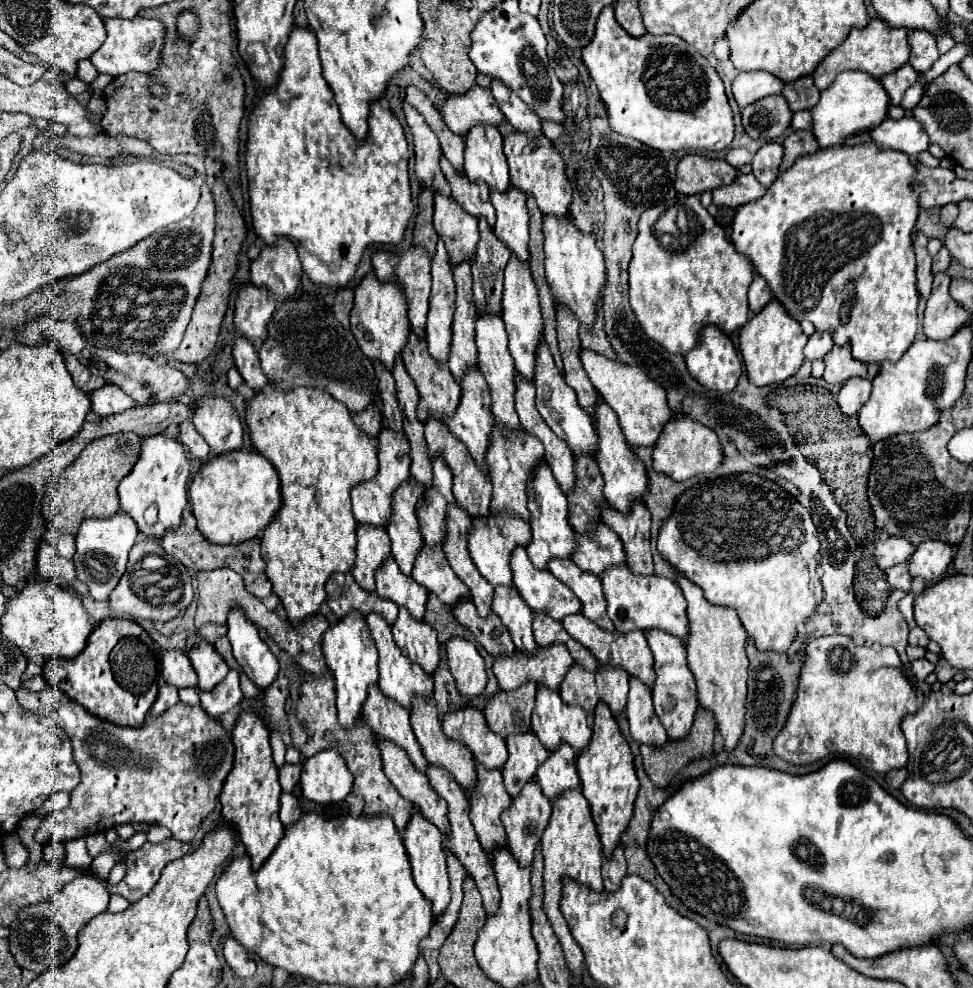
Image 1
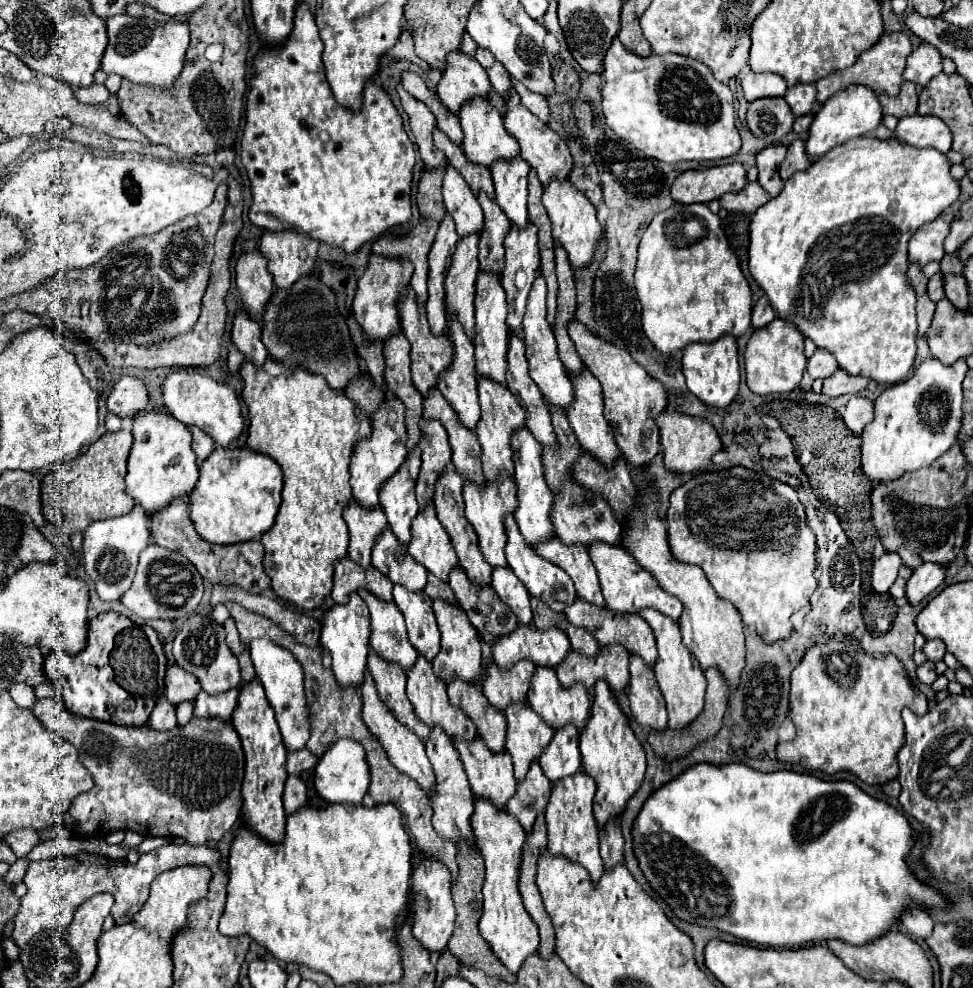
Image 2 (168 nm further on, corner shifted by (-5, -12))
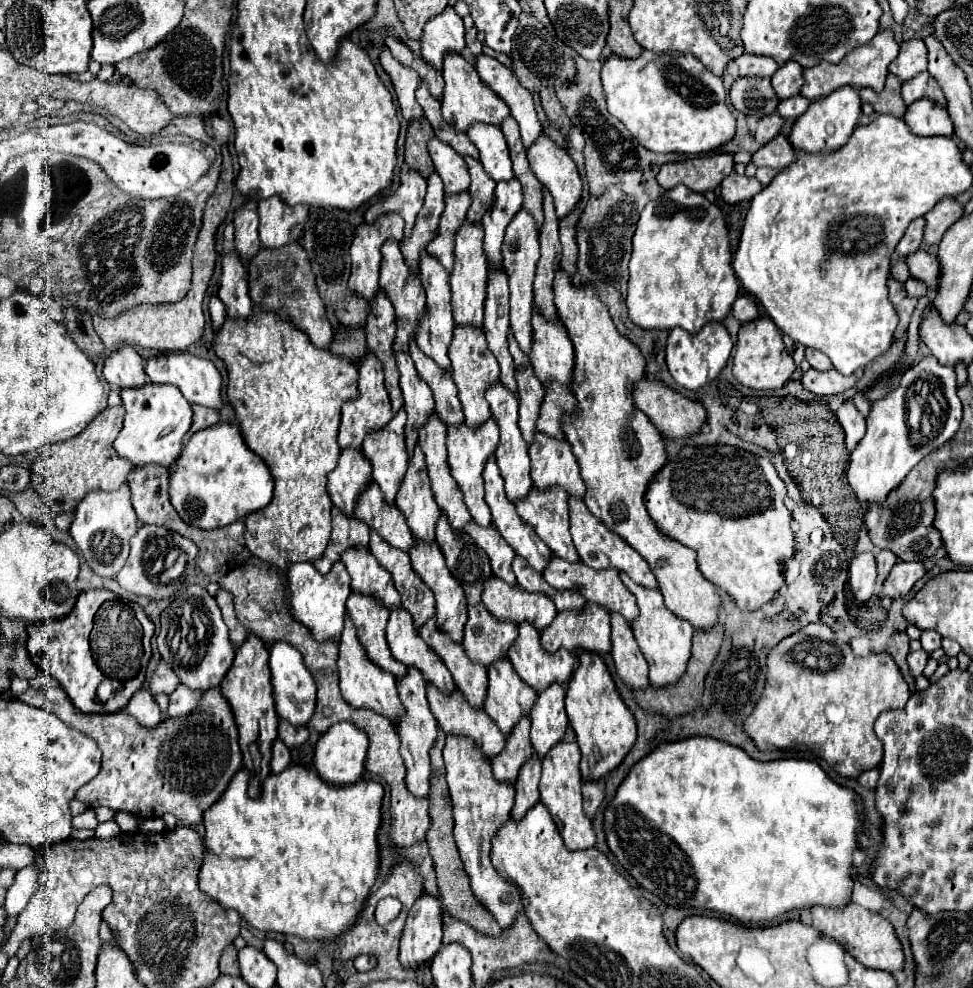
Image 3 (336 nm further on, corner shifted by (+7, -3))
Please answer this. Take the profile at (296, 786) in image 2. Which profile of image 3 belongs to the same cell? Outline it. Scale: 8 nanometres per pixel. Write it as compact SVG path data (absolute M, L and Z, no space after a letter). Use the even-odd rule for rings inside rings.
M276 739L274 745L272 745L272 761L270 761L272 773L278 775L278 773L282 773L288 765L290 765L290 751L288 751L288 747L286 747L280 739Z

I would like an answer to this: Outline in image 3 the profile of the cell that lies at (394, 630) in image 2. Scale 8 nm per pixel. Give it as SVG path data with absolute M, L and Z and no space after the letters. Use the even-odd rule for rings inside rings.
M350 549L342 555L348 575L352 577L352 591L378 599L388 607L388 611L400 605L400 595L392 587L390 573L378 565L374 555L364 549Z

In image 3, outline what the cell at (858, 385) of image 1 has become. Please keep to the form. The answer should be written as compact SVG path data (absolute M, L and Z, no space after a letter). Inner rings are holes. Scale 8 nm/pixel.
M850 399L842 403L842 407L836 411L836 417L838 417L838 421L846 433L846 447L848 447L848 451L852 451L866 433L864 417Z

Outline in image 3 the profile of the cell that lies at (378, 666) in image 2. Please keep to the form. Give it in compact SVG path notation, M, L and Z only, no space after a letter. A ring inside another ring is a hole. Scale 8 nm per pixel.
M356 593L350 595L346 607L368 659L372 659L372 663L376 663L382 671L392 671L394 679L400 681L404 673L408 673L408 669L404 669L402 663L394 661L392 653L388 651L384 635L384 627L388 623L388 609L376 599L368 599Z

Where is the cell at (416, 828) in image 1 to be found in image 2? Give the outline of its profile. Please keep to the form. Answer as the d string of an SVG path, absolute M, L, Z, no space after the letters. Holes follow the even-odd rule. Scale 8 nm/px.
M424 858L422 866L418 866L412 874L412 890L414 890L414 920L412 920L412 936L428 950L428 952L444 952L448 938L454 930L454 902L450 894L452 878L444 864Z

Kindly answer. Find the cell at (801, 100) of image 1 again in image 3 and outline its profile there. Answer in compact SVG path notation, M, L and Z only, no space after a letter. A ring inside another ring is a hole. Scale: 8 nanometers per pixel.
M788 61L786 65L782 65L772 77L772 87L780 99L798 95L802 83L802 67L796 61Z

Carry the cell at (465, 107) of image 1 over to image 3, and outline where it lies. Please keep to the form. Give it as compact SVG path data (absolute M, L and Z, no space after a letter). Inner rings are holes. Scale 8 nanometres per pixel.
M446 7L440 15L430 19L422 33L422 59L436 71L442 71L446 53L462 53L464 43L464 23L456 15L454 7Z

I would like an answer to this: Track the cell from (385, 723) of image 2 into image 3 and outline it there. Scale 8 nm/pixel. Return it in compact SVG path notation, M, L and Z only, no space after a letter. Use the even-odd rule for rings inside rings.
M350 617L346 619L342 637L340 637L340 657L338 657L338 671L340 671L340 691L342 697L356 709L370 709L380 715L384 715L392 725L400 723L400 715L404 715L404 707L400 707L398 699L398 687L390 673L376 667L364 653L362 645L358 643L356 629L350 623Z

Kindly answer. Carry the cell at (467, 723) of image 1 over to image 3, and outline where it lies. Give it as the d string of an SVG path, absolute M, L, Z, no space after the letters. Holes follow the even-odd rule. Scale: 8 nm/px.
M430 619L426 625L420 627L420 637L448 667L458 691L464 695L468 705L474 709L482 709L484 695L488 691L486 669L478 663L470 663L462 645L454 643L448 635L440 633L434 625L434 619Z

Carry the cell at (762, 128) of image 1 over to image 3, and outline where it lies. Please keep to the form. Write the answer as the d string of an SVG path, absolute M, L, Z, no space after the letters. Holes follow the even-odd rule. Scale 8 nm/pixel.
M762 77L736 79L730 89L730 101L734 109L756 119L772 115L780 103L778 95L772 91L770 79Z

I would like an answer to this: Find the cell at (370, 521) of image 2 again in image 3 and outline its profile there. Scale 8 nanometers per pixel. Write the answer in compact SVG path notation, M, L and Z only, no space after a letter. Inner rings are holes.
M342 451L338 467L328 475L328 495L336 509L354 517L358 497L372 483L372 469L362 451Z

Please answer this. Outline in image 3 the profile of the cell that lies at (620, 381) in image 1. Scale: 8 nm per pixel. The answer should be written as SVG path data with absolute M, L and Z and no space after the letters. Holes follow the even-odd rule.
M558 271L554 303L576 355L572 393L578 399L580 411L576 417L564 421L564 431L588 487L584 503L596 519L646 559L660 583L666 607L678 615L678 619L686 619L692 629L712 629L722 615L722 599L716 585L704 579L692 549L658 531L644 505L648 485L668 461L660 431L632 401L634 383L646 377L646 361L640 349L616 331L606 305L592 287L574 285L564 271Z

